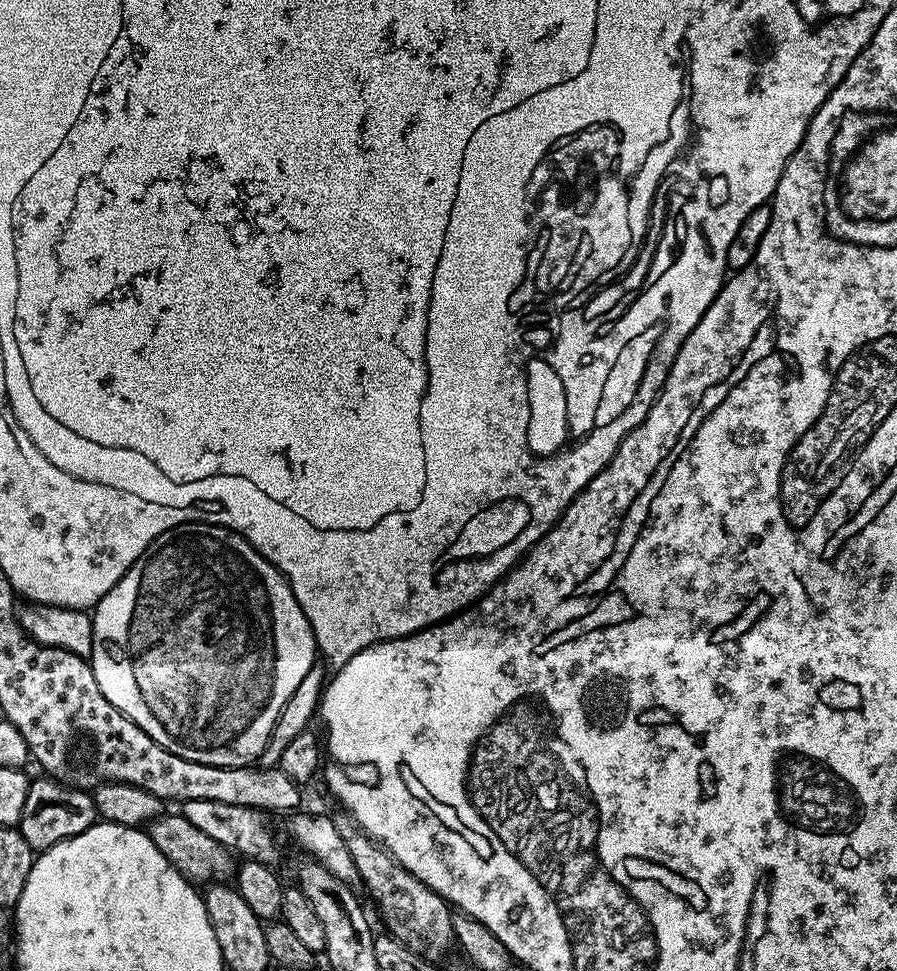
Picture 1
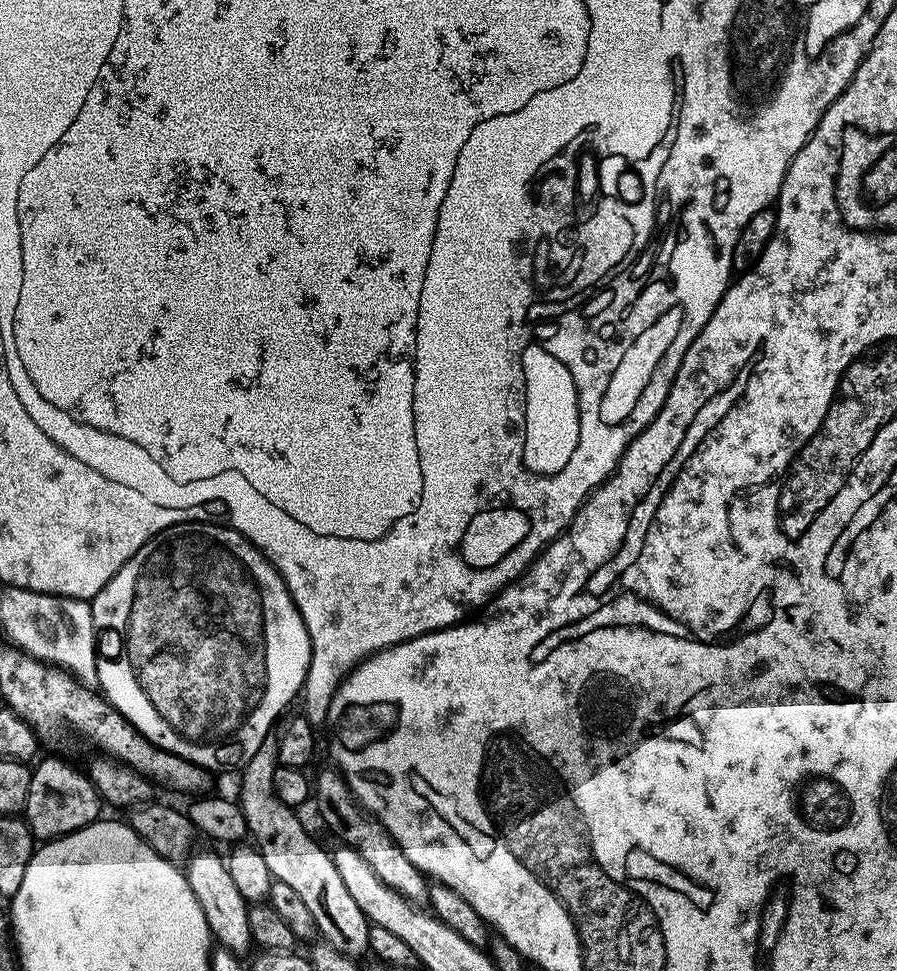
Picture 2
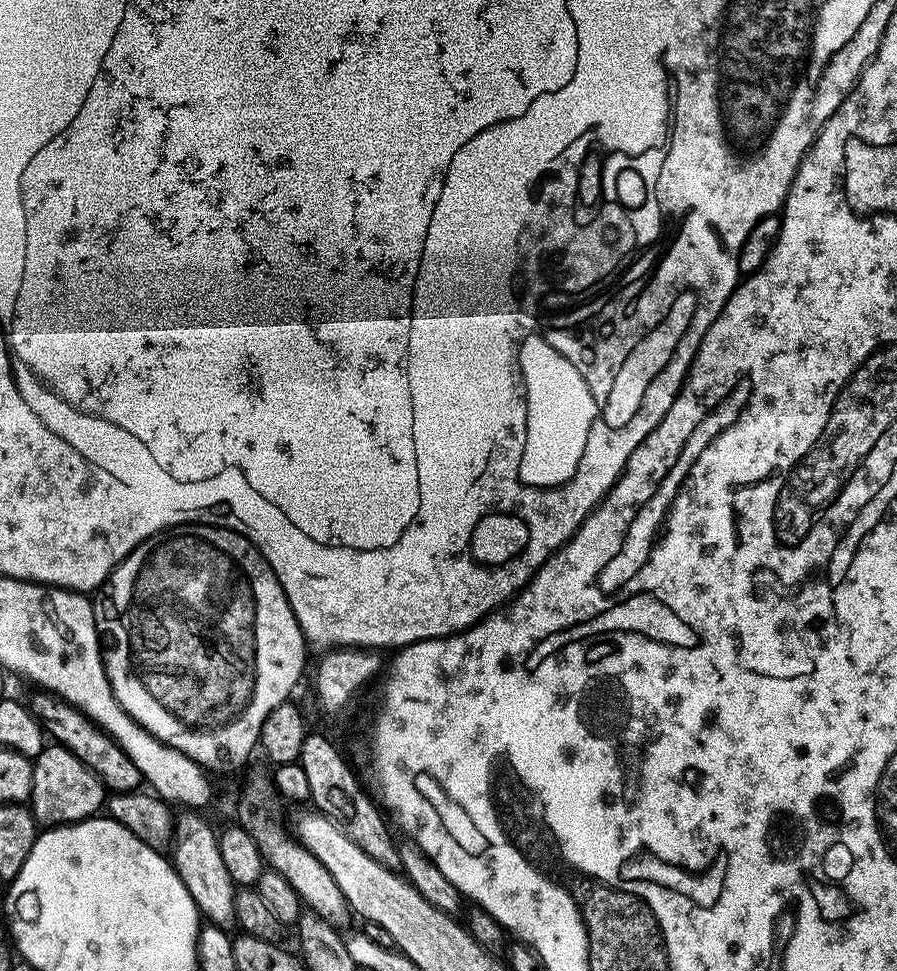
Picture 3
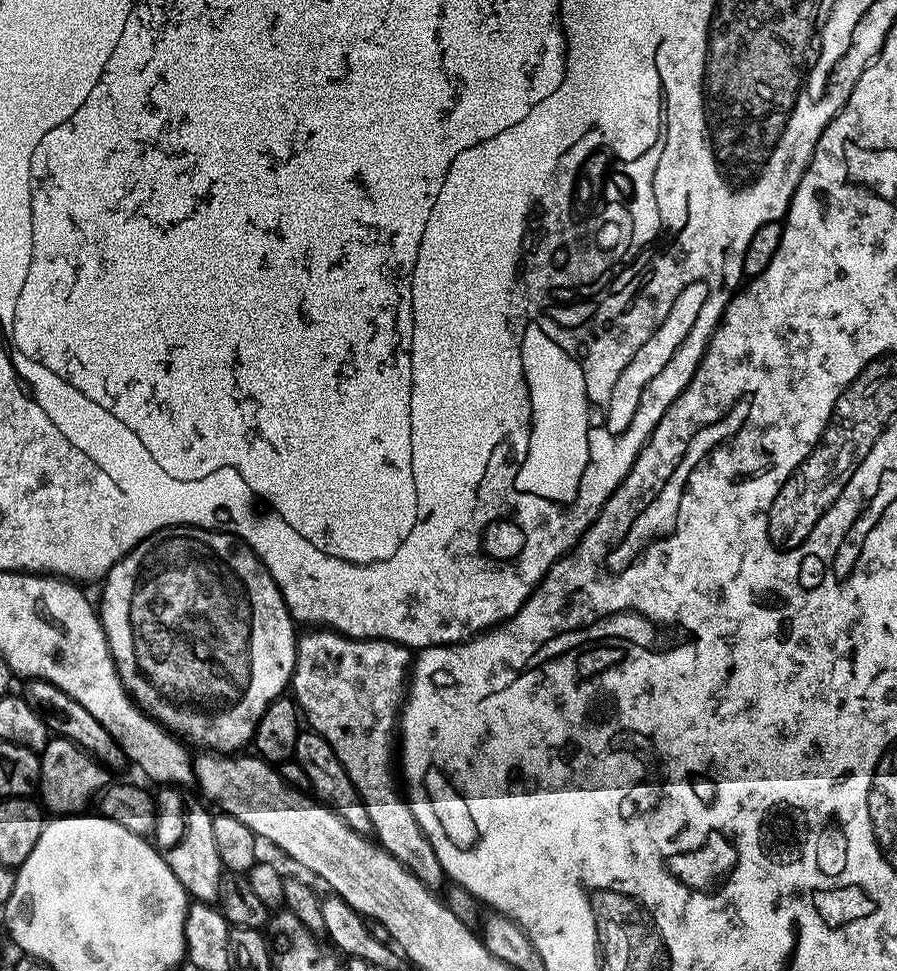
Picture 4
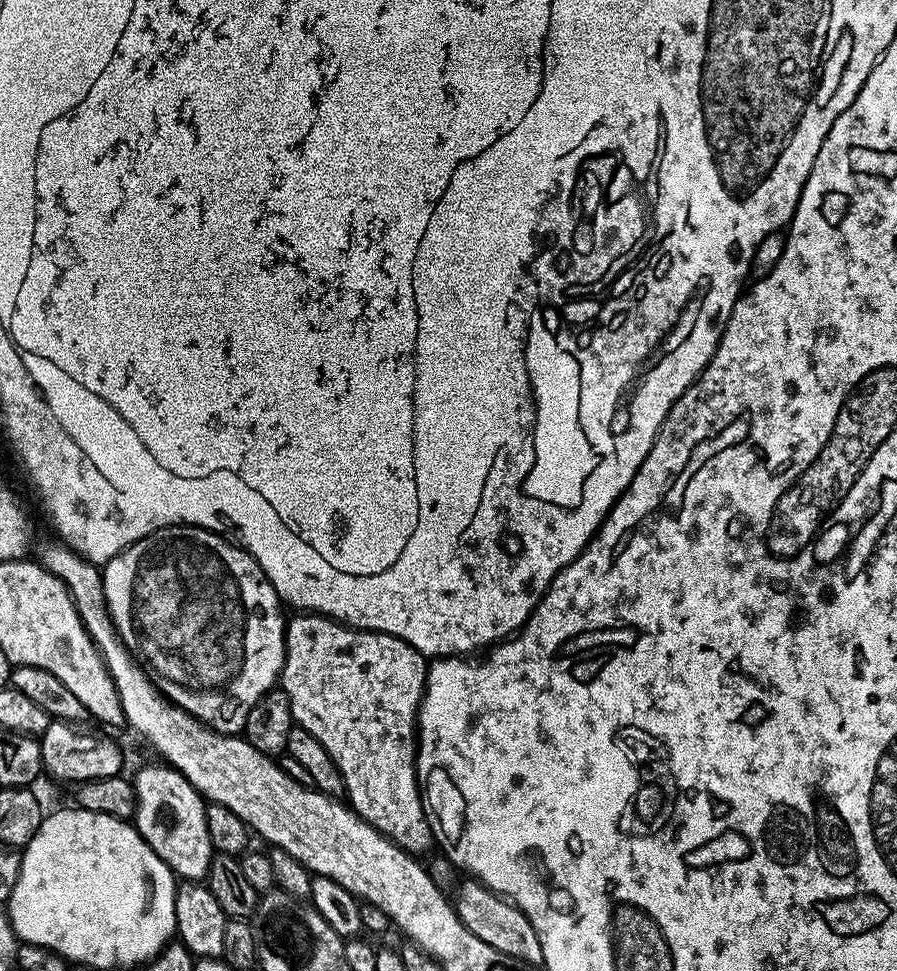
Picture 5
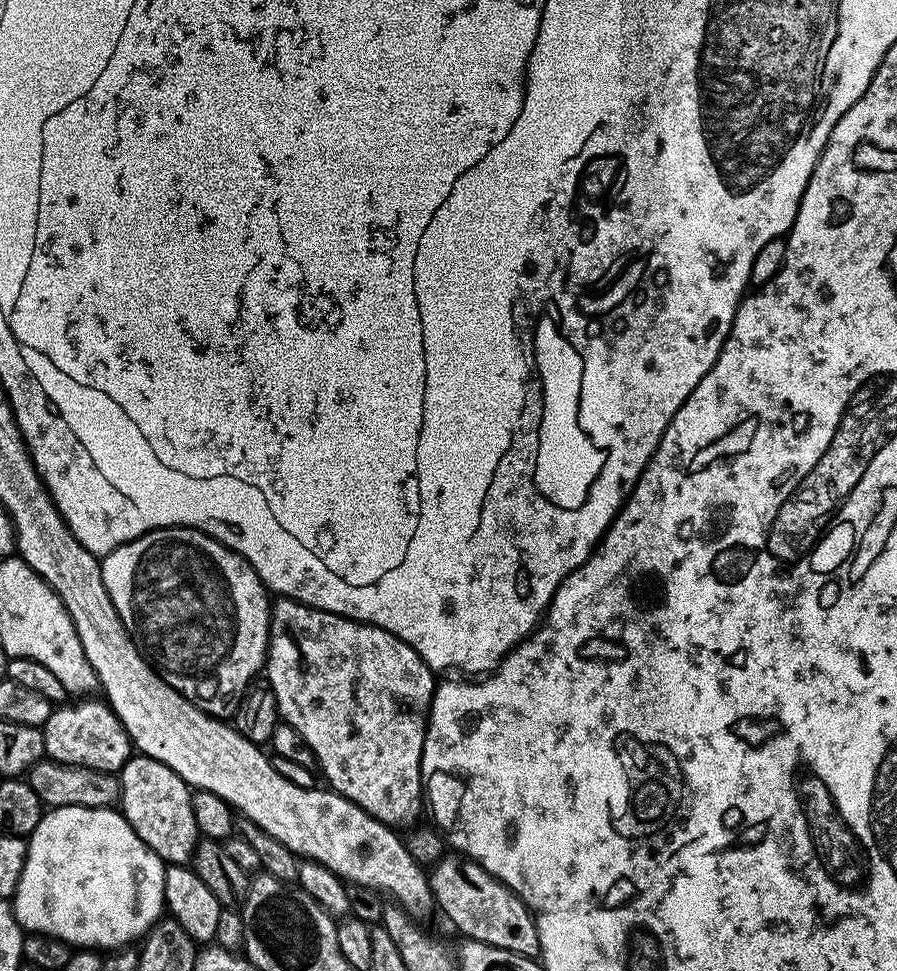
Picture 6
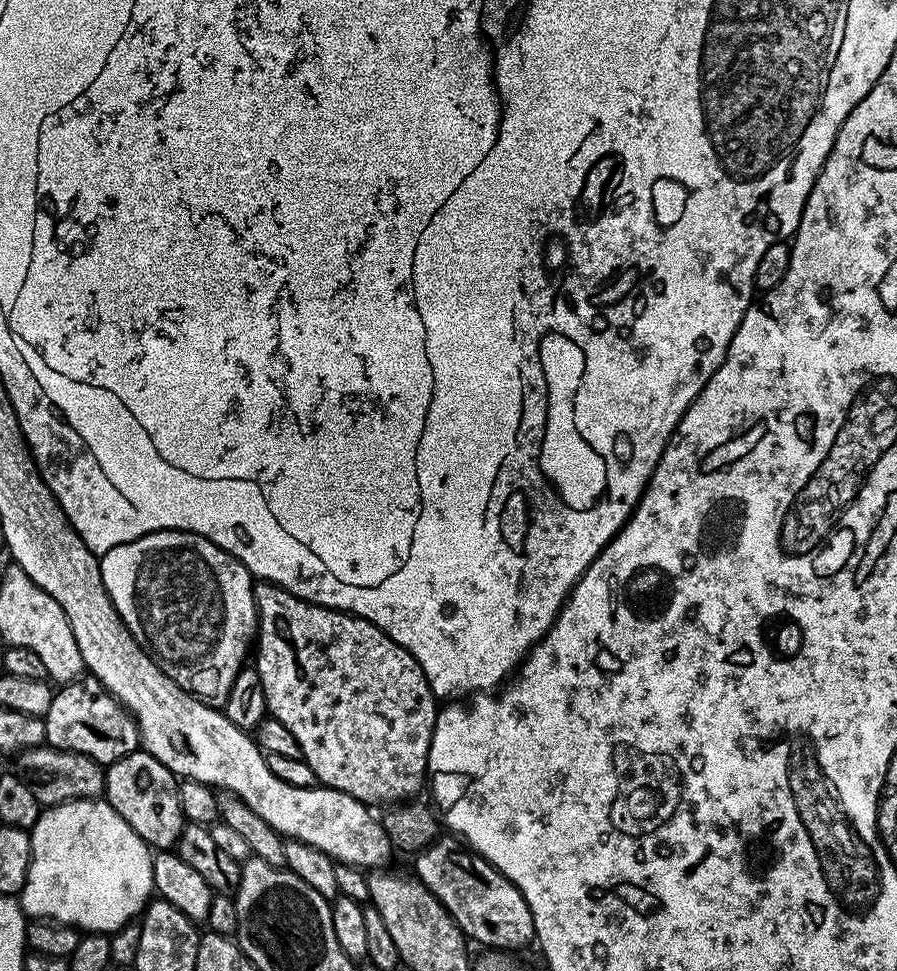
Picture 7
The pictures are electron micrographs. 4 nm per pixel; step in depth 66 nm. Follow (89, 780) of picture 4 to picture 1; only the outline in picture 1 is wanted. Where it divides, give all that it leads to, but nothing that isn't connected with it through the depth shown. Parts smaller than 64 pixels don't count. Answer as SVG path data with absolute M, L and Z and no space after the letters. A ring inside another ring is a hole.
M33 779L28 786L26 806L22 806L22 818L18 825L22 838L30 842L34 850L43 850L63 840L82 834L97 823L96 804L91 795L82 788L70 788L59 780Z

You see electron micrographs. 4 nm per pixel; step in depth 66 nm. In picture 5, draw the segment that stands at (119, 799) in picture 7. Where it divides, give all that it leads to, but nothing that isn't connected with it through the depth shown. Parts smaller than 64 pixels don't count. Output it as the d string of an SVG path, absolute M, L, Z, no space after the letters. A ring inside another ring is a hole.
M159 763L148 764L131 777L132 789L136 792L134 827L150 850L154 850L181 881L203 881L214 855L210 830L206 830L206 801L181 772L167 763Z

